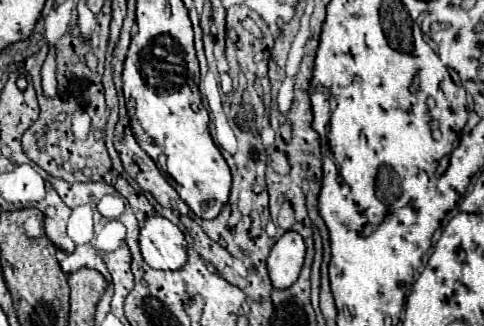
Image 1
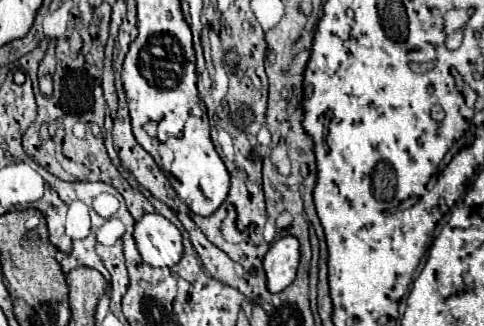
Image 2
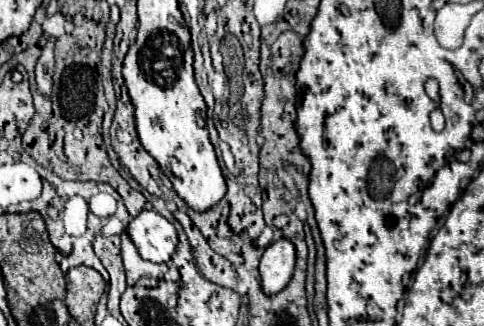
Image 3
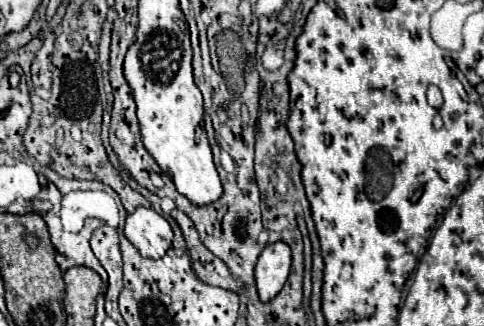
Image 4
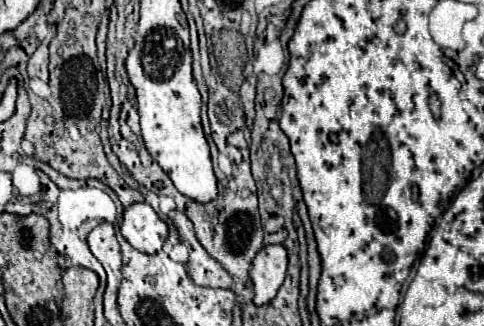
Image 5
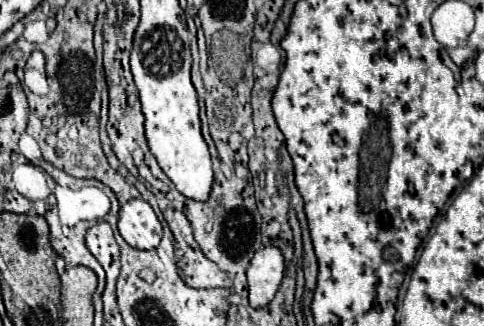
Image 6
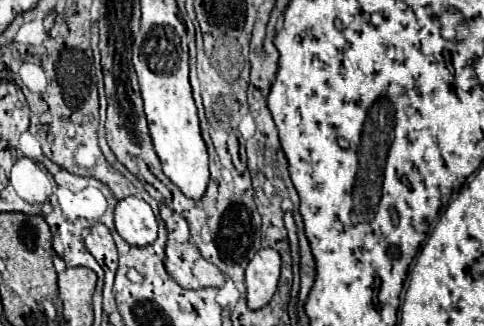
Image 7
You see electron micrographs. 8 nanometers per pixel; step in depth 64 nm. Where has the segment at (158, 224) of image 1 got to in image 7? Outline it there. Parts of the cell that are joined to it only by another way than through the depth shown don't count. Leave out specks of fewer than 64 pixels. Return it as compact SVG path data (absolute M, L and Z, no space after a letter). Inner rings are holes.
M128 196L118 202L114 212L118 234L132 246L148 246L158 236L158 220L152 208L138 196Z

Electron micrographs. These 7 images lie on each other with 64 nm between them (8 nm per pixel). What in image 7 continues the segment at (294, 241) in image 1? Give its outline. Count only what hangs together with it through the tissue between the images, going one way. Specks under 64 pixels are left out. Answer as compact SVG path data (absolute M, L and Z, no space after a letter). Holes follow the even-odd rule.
M260 248L246 268L246 288L248 288L248 308L260 310L266 306L278 286L280 278L280 254L274 248Z

